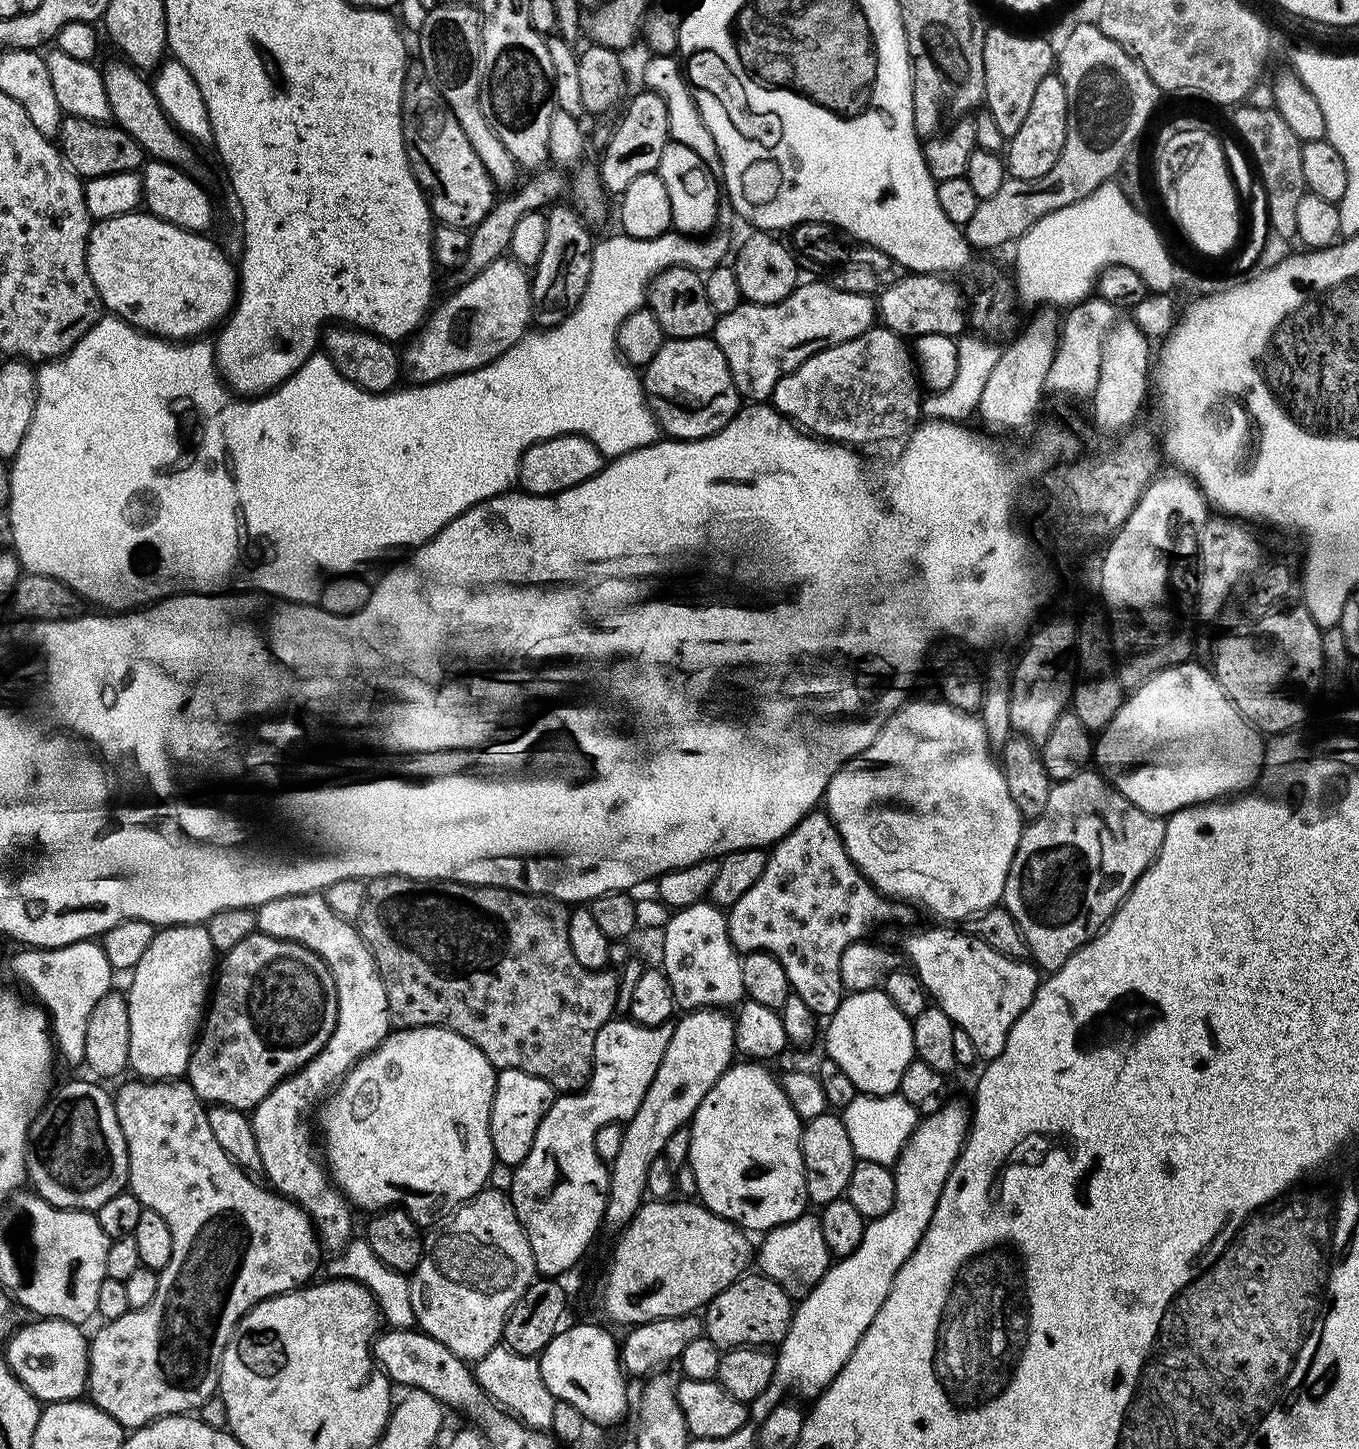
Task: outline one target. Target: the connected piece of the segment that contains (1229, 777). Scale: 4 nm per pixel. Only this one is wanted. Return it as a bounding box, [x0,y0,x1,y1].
[1094,662,1266,818]

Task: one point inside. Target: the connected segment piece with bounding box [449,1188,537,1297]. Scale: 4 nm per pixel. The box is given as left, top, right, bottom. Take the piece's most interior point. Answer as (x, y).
(489, 1217)

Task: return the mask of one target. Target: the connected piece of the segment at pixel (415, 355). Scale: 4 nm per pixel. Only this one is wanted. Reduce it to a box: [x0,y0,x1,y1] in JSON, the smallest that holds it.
[402,258,533,384]

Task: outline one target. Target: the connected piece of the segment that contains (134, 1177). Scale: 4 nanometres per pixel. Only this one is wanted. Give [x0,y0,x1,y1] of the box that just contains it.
[87,1078,322,1430]

